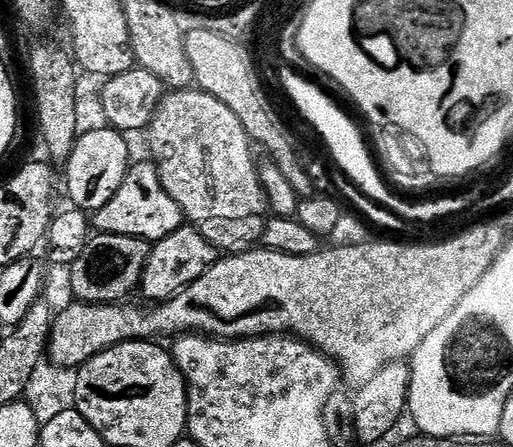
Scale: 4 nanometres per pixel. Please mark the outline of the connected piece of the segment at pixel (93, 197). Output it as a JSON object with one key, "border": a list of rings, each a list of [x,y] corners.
{"border":[[[111,126],[92,128],[89,132],[81,131],[76,137],[76,145],[68,155],[68,163],[62,172],[62,184],[68,187],[71,207],[81,208],[82,211],[95,214],[118,194],[118,186],[126,178],[130,167],[128,160],[128,144],[125,133],[117,132]]]}

